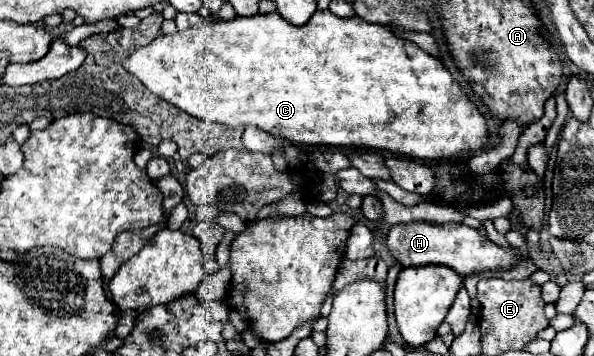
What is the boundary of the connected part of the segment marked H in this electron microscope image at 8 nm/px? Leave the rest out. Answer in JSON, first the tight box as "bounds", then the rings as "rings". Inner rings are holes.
{"bounds":[386,222,520,276],"rings":[[[408,222],[408,224],[394,224],[386,236],[386,246],[394,254],[394,258],[402,266],[426,266],[426,264],[444,264],[456,270],[460,276],[468,276],[470,272],[482,272],[482,270],[498,270],[498,268],[510,268],[518,264],[520,260],[516,254],[520,254],[516,248],[504,250],[502,246],[482,238],[478,230],[446,222]]]}

